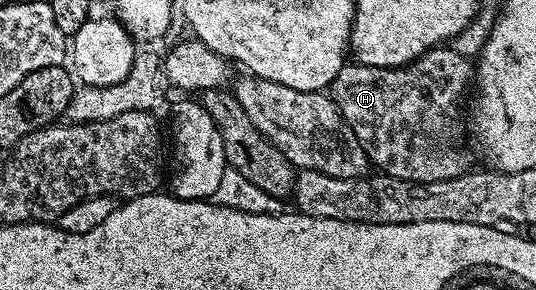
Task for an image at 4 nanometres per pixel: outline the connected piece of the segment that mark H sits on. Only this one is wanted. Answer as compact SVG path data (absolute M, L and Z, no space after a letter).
M441 44L407 66L378 68L345 64L332 82L330 97L354 136L358 136L358 144L362 144L369 163L379 173L407 182L437 182L457 178L473 169L472 154L464 143L464 97L473 86L473 59L459 55L451 45Z

